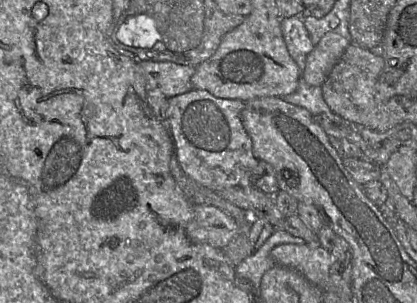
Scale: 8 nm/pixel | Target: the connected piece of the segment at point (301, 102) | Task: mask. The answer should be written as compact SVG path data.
M302 78L300 79L298 87L294 93L279 97L287 103L306 109L314 117L325 116L333 121L334 124L349 123L342 117L331 112L329 106L323 99L320 86L311 86Z

